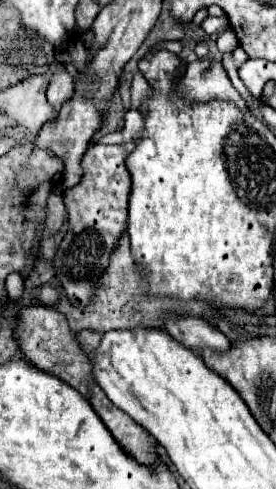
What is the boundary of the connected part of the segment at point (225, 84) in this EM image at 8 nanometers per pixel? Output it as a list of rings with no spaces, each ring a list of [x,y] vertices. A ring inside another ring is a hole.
[[[213,59],[193,61],[187,65],[185,75],[179,81],[177,95],[195,101],[211,101],[211,99],[231,99],[243,111],[247,111],[245,101],[241,99],[239,91],[233,87],[223,63]]]

